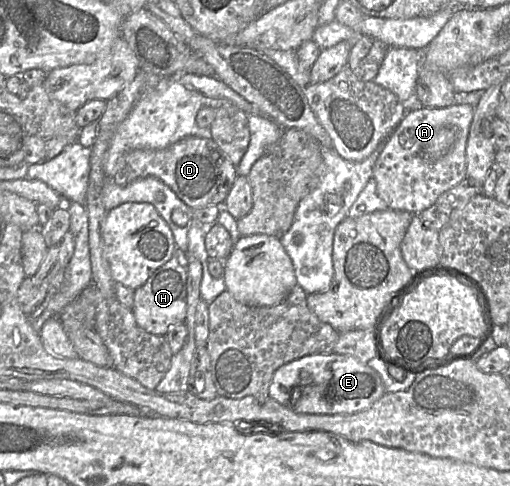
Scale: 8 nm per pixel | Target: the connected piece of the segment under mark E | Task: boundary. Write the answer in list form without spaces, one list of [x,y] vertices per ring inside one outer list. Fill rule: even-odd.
[[[337,353],[306,355],[279,367],[269,397],[300,414],[353,414],[369,408],[386,393],[380,375],[367,364]]]

